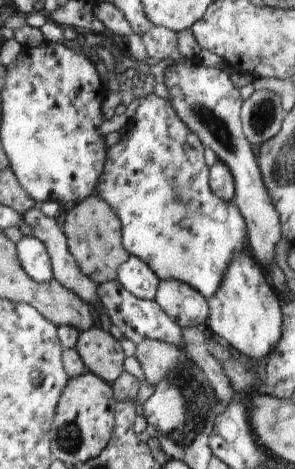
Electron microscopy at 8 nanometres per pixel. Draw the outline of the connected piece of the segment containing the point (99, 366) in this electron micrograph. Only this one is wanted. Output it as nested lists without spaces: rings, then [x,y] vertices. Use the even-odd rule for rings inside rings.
[[[93,326],[78,336],[75,346],[88,373],[99,376],[109,385],[124,371],[125,354],[121,342],[110,332]]]

